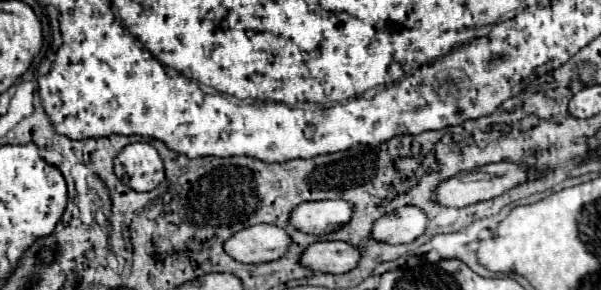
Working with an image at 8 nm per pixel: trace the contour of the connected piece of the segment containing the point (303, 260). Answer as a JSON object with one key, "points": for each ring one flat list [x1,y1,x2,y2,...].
{"points":[[343,241,311,243,299,257,299,263,311,271,347,273,359,261,359,251]]}

